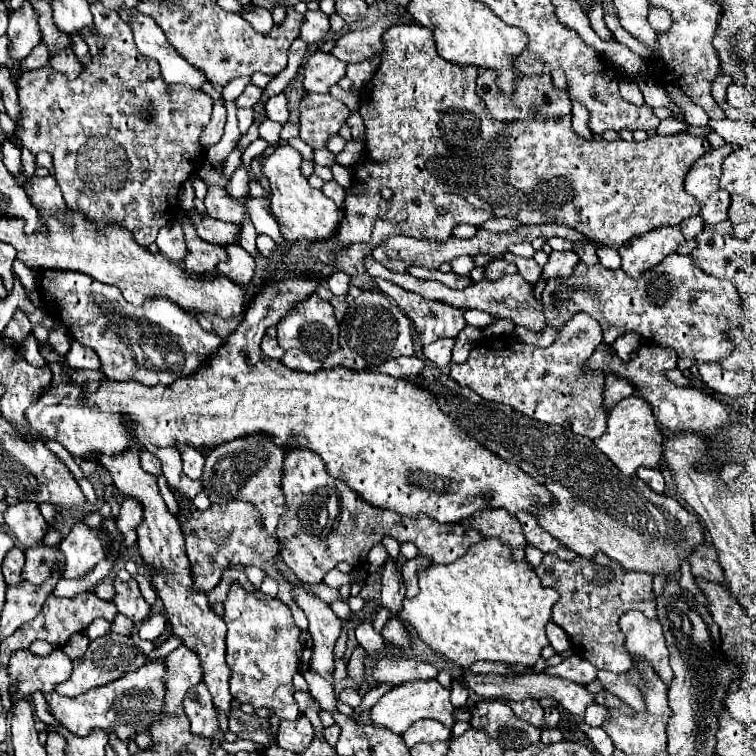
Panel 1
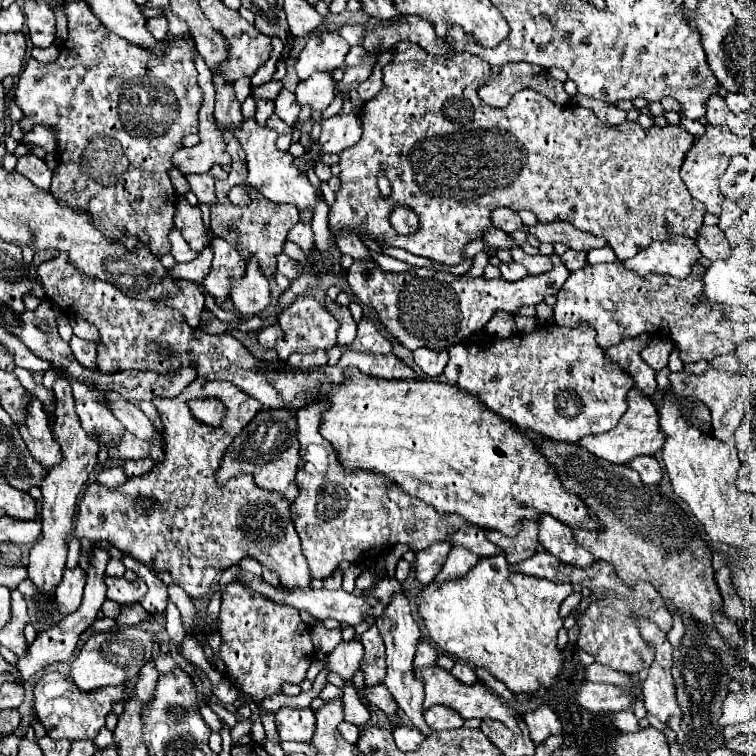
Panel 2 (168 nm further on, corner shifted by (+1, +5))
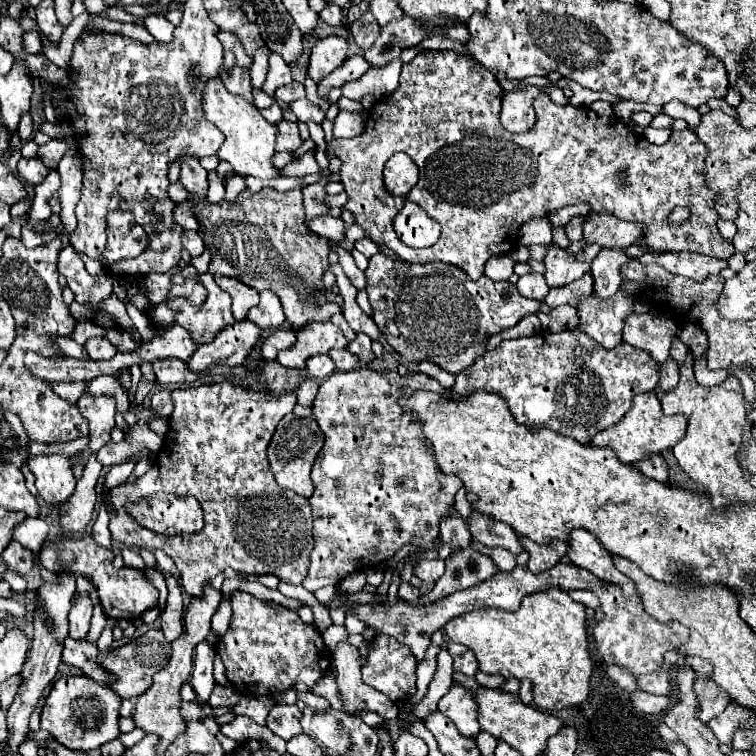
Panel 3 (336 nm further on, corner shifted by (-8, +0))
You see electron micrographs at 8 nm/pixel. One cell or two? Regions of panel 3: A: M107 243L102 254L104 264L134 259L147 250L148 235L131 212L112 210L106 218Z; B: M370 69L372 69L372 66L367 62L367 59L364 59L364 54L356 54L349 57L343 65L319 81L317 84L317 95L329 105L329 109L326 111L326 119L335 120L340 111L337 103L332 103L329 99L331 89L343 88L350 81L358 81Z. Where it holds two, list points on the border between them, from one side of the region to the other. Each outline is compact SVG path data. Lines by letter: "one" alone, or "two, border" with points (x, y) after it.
A: one
B: one

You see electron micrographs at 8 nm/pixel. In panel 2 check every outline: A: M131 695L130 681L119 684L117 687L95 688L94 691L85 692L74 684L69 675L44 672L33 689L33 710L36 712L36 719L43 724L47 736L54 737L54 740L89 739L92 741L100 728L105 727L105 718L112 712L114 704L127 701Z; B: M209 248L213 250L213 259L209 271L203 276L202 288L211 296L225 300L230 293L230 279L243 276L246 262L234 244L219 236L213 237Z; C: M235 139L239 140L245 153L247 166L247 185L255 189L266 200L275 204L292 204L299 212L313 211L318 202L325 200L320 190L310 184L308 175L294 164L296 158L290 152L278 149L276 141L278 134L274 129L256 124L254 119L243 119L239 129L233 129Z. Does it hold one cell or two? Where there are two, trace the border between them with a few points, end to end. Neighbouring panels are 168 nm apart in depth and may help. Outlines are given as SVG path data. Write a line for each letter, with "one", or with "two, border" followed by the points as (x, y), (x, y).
A: one
B: one
C: one

